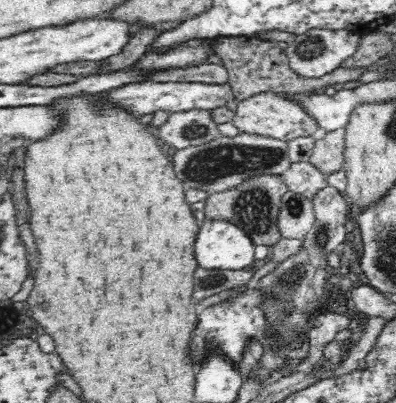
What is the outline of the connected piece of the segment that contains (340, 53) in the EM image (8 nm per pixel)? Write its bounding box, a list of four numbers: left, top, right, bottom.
[285,29,360,78]

